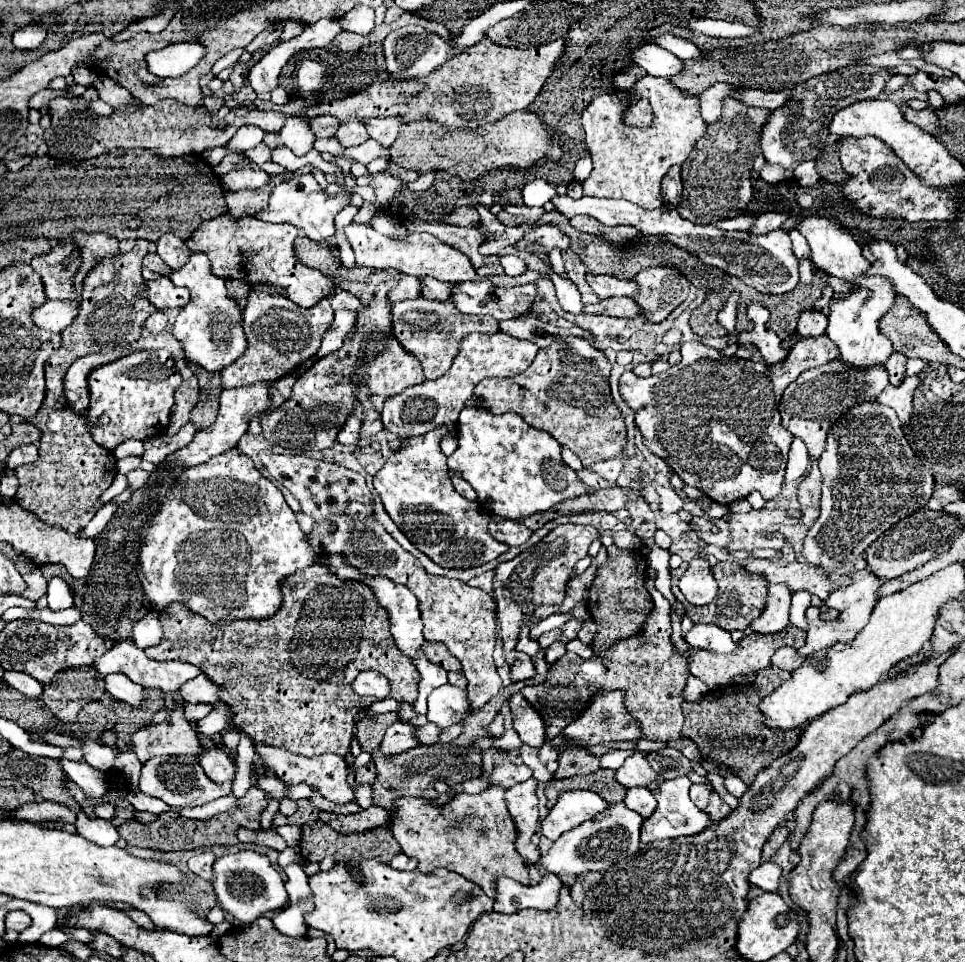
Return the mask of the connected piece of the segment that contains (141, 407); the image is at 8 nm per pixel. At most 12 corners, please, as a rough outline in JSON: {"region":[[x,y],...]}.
{"region":[[165,349],[89,377],[105,449],[163,435],[183,377]]}

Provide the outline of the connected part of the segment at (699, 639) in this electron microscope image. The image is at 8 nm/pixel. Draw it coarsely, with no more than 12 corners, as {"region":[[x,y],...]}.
{"region":[[695,623],[687,643],[695,649],[729,653],[731,633],[713,623]]}

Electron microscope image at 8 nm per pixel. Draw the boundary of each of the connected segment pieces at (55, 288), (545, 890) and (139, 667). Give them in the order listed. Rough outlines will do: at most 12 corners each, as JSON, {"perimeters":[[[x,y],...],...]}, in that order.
{"perimeters":[[[59,243],[31,267],[41,275],[47,299],[77,299],[73,277],[81,261],[63,267],[75,249]],[[545,875],[537,885],[501,877],[493,909],[515,913],[559,905],[563,881]],[[135,641],[115,643],[93,663],[145,689],[177,693],[201,671],[191,663],[147,659]]]}

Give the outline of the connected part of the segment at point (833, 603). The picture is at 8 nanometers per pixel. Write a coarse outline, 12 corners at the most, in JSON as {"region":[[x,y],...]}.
{"region":[[873,571],[832,593],[821,609],[807,609],[805,657],[853,641],[869,621],[883,579]]}

